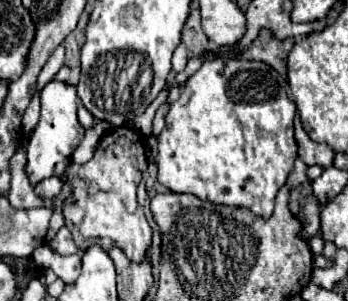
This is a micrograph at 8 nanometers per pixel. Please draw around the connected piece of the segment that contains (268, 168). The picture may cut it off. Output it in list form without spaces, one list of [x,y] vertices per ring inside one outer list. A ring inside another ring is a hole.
[[[211,60],[205,62],[187,82],[181,98],[171,104],[167,114],[167,126],[159,134],[157,154],[157,180],[171,192],[191,192],[201,200],[229,206],[245,206],[255,214],[269,216],[273,212],[273,200],[277,190],[285,184],[295,156],[297,142],[293,138],[295,104],[289,100],[287,90],[279,84],[281,78],[265,62],[245,60]]]

